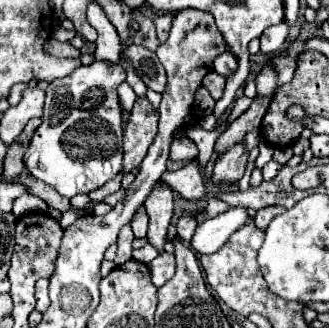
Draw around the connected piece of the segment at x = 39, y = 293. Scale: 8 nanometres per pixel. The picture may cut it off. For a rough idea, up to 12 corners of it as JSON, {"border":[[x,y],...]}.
{"border":[[39,279],[35,285],[37,311],[47,309],[47,279]]}

